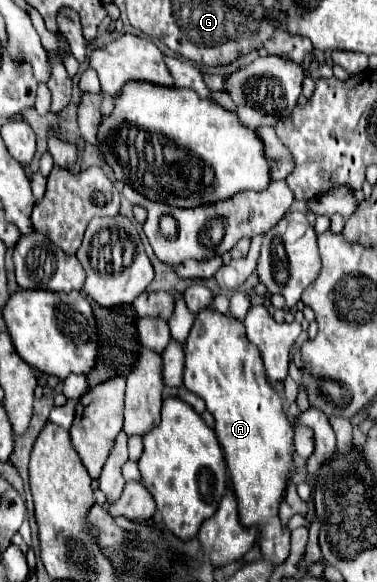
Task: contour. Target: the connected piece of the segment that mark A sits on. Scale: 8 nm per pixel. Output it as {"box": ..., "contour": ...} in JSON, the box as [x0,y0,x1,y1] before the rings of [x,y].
{"box":[184,308,294,564],"contour":[[[204,308],[196,314],[196,322],[190,330],[190,336],[186,340],[186,362],[184,362],[184,386],[188,392],[198,394],[204,402],[208,412],[212,412],[216,424],[214,432],[216,438],[224,450],[228,468],[230,468],[230,480],[232,488],[238,498],[238,514],[240,522],[244,526],[258,526],[260,528],[260,548],[264,552],[264,558],[272,560],[274,564],[280,564],[288,558],[290,552],[290,532],[288,526],[280,522],[278,518],[278,506],[286,490],[286,482],[290,480],[294,472],[292,464],[292,428],[290,422],[282,410],[280,396],[272,390],[266,378],[264,362],[258,350],[248,342],[246,328],[240,320],[230,318],[226,314],[220,314],[216,308]]]}

